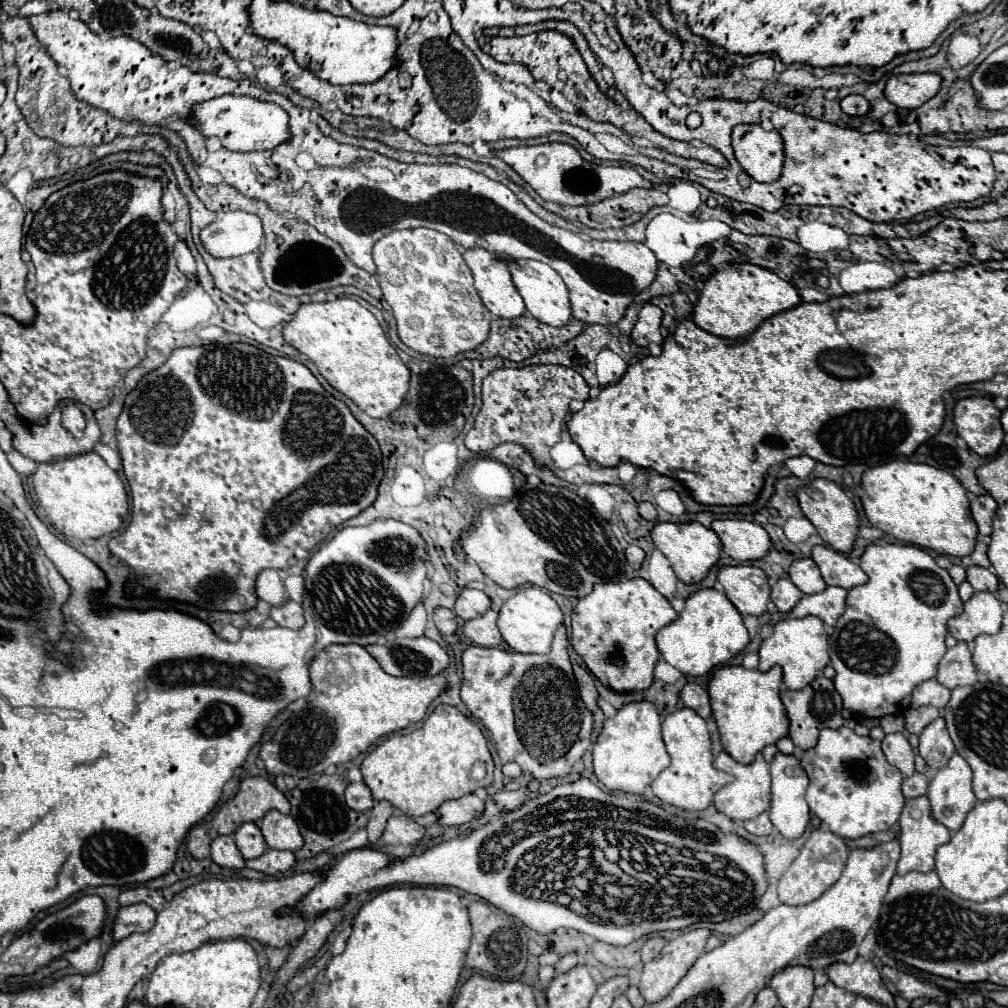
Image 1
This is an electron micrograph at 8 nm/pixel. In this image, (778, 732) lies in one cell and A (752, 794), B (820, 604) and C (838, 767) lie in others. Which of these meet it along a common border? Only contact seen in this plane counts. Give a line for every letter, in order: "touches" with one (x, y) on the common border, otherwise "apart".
A: touches (738, 761)
B: apart
C: apart

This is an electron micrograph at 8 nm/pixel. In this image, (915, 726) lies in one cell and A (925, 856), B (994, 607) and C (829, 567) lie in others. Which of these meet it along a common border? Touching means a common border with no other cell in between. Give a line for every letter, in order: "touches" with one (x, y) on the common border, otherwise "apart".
A: apart
B: apart
C: apart

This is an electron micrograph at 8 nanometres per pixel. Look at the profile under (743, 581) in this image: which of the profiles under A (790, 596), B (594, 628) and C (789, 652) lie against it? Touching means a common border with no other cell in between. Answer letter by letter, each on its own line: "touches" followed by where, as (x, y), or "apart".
A: touches (771, 591)
B: apart
C: apart

